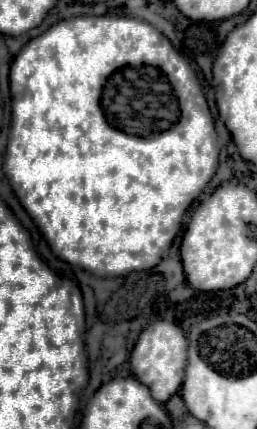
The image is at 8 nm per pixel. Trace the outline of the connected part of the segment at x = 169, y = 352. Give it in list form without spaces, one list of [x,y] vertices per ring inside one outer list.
[[[164,320],[152,322],[138,336],[130,356],[130,368],[132,368],[132,374],[140,382],[144,382],[144,386],[150,388],[152,398],[156,398],[156,402],[162,402],[162,404],[168,402],[170,396],[176,394],[176,390],[182,386],[184,366],[186,366],[186,348],[188,348],[188,340],[184,332],[172,322],[164,322]]]

